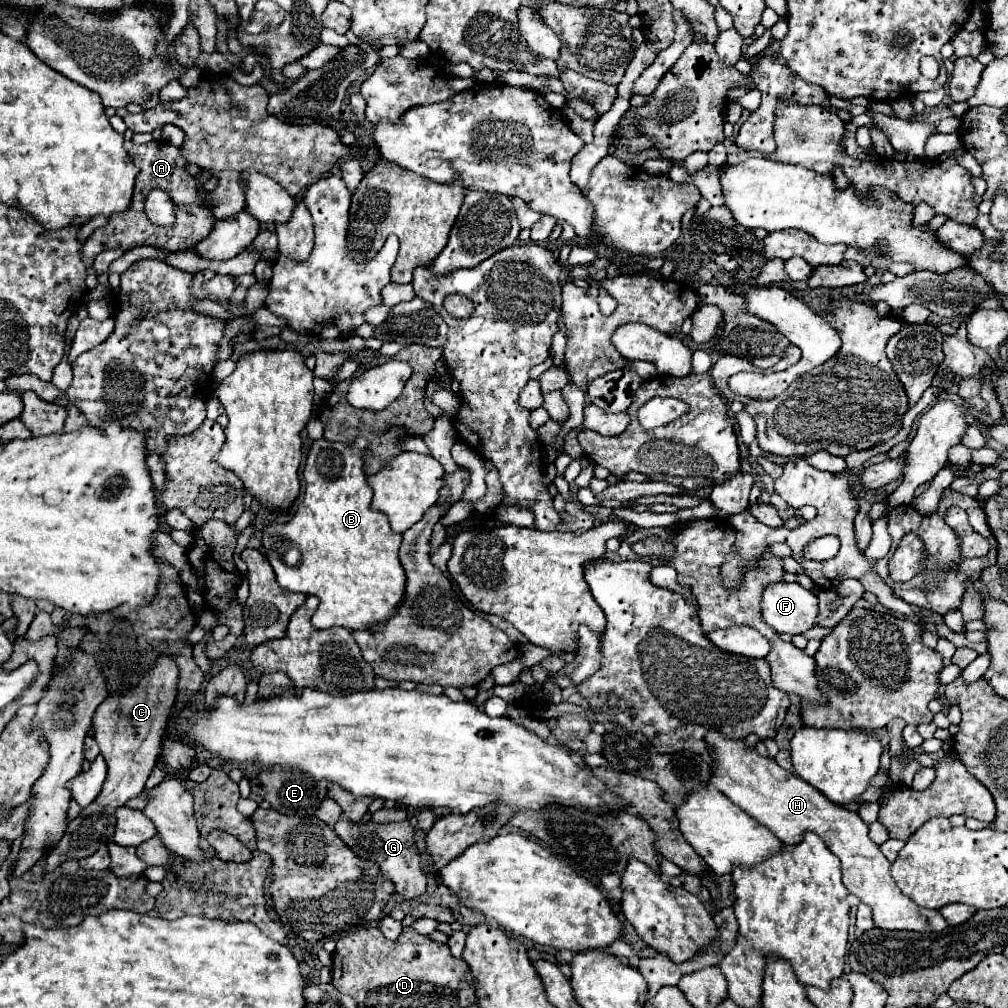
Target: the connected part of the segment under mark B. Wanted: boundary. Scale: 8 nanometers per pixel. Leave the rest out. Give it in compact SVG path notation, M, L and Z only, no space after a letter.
M357 439L351 447L331 441L315 441L309 449L305 463L305 493L297 513L287 523L273 523L263 531L263 553L275 569L277 583L295 593L317 595L321 599L319 609L311 623L317 629L345 627L351 631L371 629L373 625L385 625L405 595L405 571L399 561L399 547L403 537L393 533L383 513L371 509L371 487L365 481L361 453L367 449L365 439Z

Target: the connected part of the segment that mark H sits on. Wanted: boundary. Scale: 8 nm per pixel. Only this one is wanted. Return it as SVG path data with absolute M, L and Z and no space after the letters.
M711 731L705 737L705 741L715 749L711 785L715 789L719 789L723 795L727 795L745 813L749 813L751 817L755 817L761 825L769 827L781 839L783 845L797 845L807 831L817 833L823 839L823 843L831 849L831 853L839 857L841 867L843 867L843 885L847 887L847 891L853 893L853 895L857 895L865 905L869 905L873 909L875 927L887 929L887 931L921 931L921 933L923 931L943 931L945 929L945 919L943 919L943 915L939 911L917 907L907 895L901 893L901 889L897 887L897 883L893 881L893 877L889 873L891 863L879 851L879 847L869 839L867 825L861 821L861 817L855 811L849 811L847 807L841 807L841 805L833 805L833 801L829 801L821 791L813 789L801 777L797 777L797 775L781 769L773 759L759 757L755 749L753 751L747 751L747 747L745 747L743 741L731 741L731 739L723 737L717 731Z

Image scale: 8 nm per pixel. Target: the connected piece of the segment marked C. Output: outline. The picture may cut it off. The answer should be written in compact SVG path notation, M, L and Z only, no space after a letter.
M163 655L159 657L157 665L139 681L139 685L133 687L127 695L107 697L99 705L93 717L93 739L97 741L107 763L107 779L93 803L87 805L79 813L79 817L69 821L63 839L45 859L45 873L49 873L49 869L57 869L61 861L73 859L75 855L93 855L101 843L107 843L113 837L115 811L143 791L147 777L157 763L165 723L177 695L177 679L177 665L173 663L173 659Z

